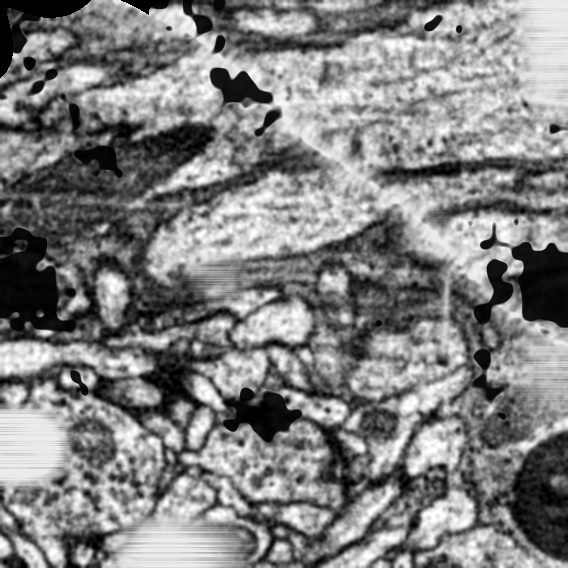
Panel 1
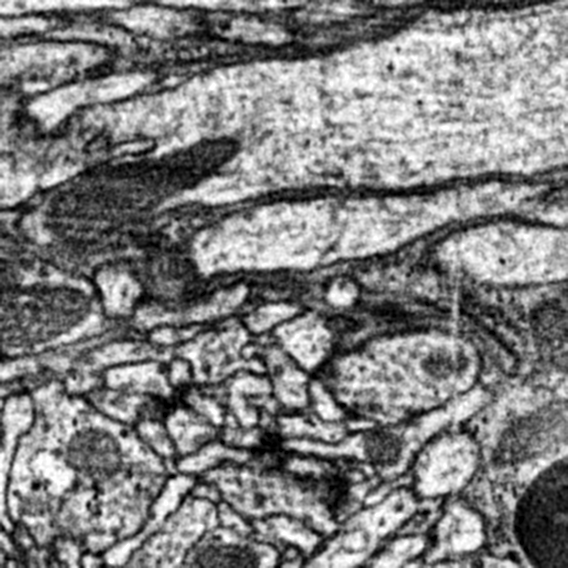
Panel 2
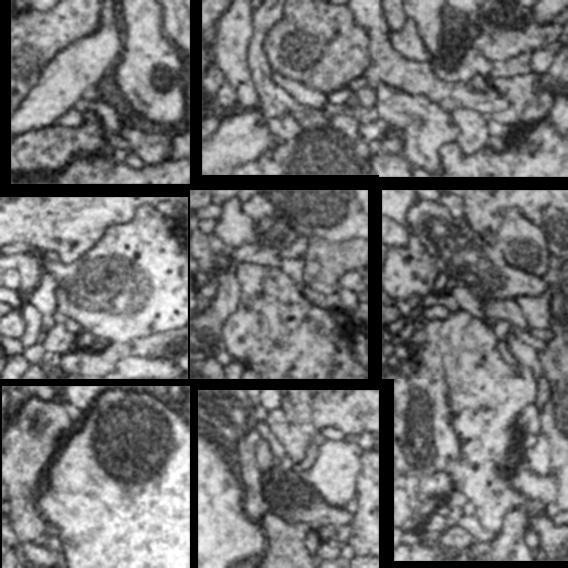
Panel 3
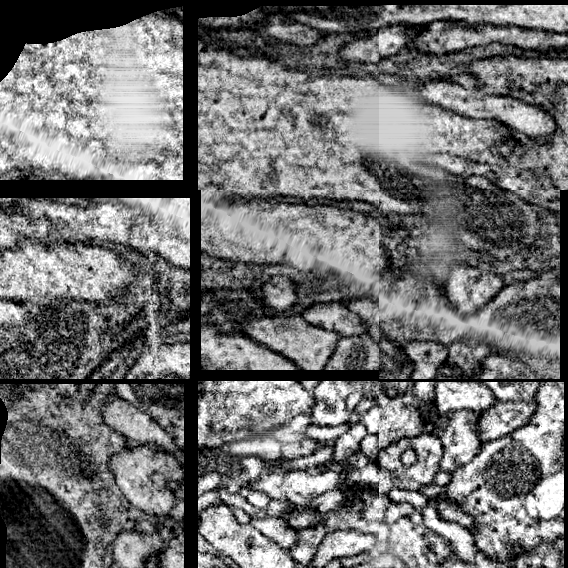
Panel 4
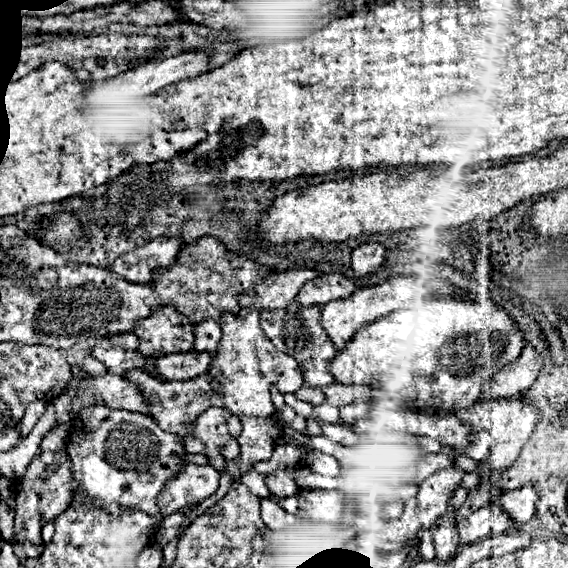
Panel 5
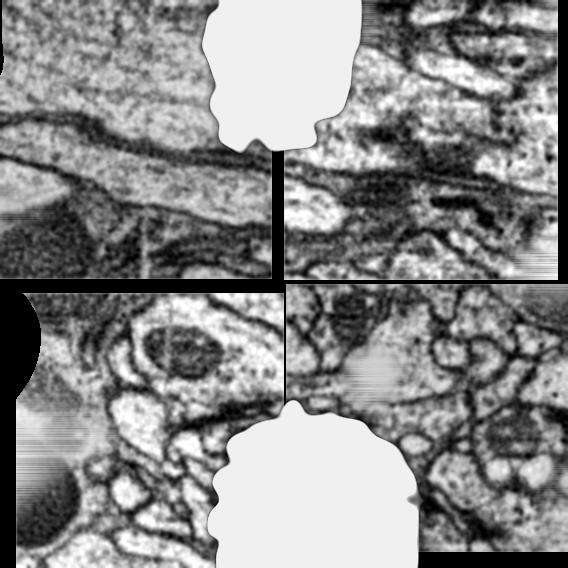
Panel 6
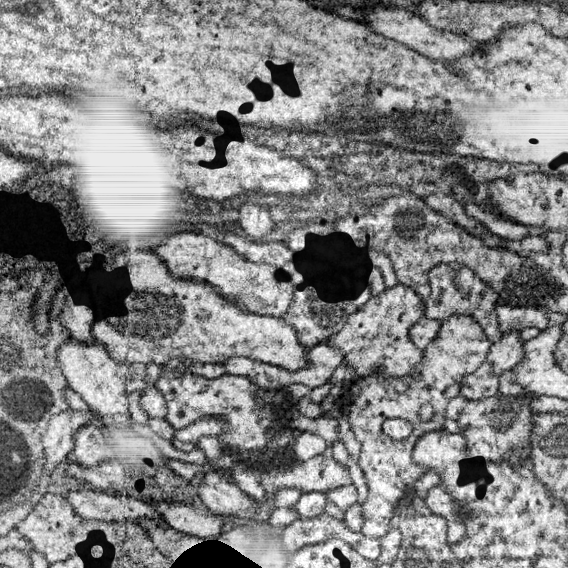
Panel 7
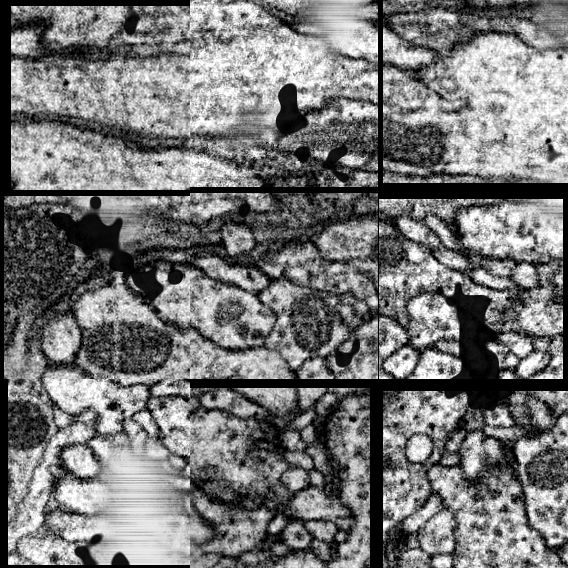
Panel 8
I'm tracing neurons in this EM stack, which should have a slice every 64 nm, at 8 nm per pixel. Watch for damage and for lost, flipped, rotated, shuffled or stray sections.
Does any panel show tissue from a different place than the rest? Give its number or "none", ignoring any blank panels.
3

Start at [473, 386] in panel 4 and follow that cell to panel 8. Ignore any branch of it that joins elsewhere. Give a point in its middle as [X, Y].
[402, 363]

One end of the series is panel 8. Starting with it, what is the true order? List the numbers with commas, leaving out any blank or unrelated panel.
8, 7, 6, 5, 4, 2, 1

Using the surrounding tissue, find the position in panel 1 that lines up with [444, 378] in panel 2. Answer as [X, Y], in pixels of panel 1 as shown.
[437, 354]

